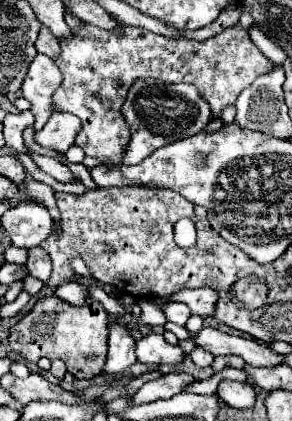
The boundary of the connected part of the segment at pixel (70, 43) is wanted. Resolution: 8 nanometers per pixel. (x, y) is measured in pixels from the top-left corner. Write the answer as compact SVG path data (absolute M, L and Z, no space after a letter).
M83 23L83 27L75 27L73 37L61 41L61 55L55 57L57 67L61 69L63 81L53 93L53 105L55 113L73 113L81 119L81 131L75 137L75 145L85 151L89 157L97 159L119 159L123 153L123 147L129 139L129 127L121 115L121 105L127 97L127 91L135 79L161 79L163 83L191 83L197 87L199 95L209 103L211 117L217 119L225 107L235 105L239 93L249 87L259 75L265 75L267 71L273 71L269 59L251 43L249 35L245 31L239 31L237 27L229 27L227 31L221 31L219 35L207 39L207 41L195 41L195 39L163 39L163 35L155 35L147 29L131 27L131 25L119 25L113 31Z

